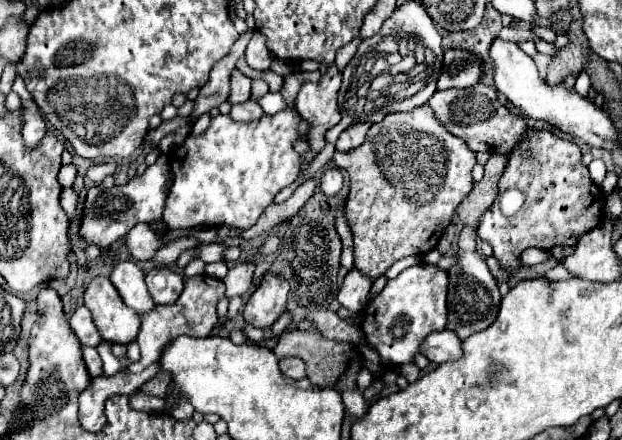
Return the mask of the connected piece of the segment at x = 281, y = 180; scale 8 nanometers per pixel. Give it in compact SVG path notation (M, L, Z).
M282 109L276 115L262 115L250 123L236 123L230 115L216 115L208 129L200 135L190 133L182 145L170 153L170 169L174 175L166 209L164 223L170 229L190 229L190 227L216 227L230 225L248 229L252 227L264 209L274 201L274 197L294 183L300 173L300 155L294 151L294 141L298 141L300 117L294 109Z

